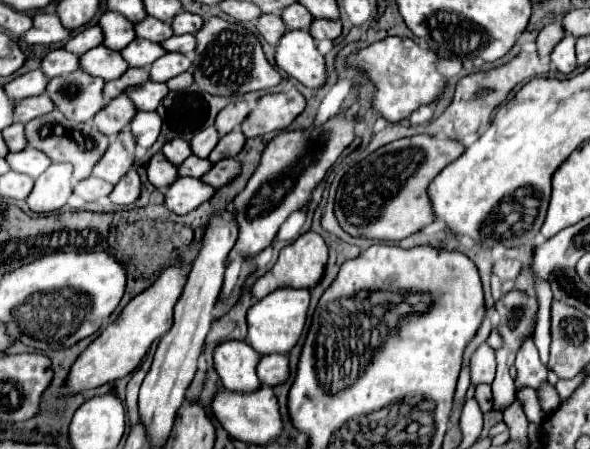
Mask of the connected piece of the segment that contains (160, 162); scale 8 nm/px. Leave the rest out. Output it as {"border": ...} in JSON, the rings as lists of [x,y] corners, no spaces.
{"border":[[[157,152],[149,164],[147,164],[147,176],[149,176],[149,182],[155,186],[155,188],[169,188],[177,178],[177,166],[171,164],[161,152]]]}

